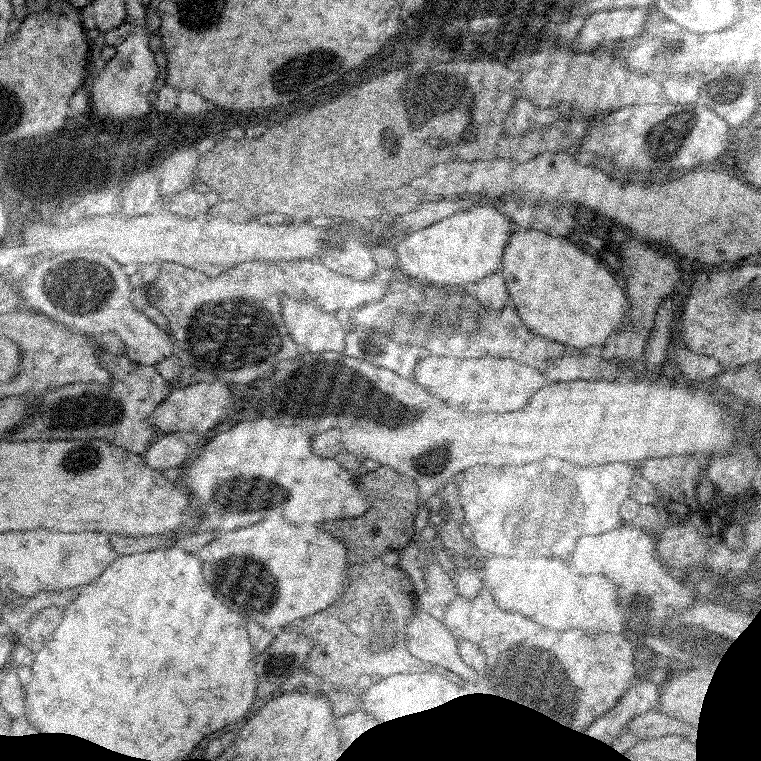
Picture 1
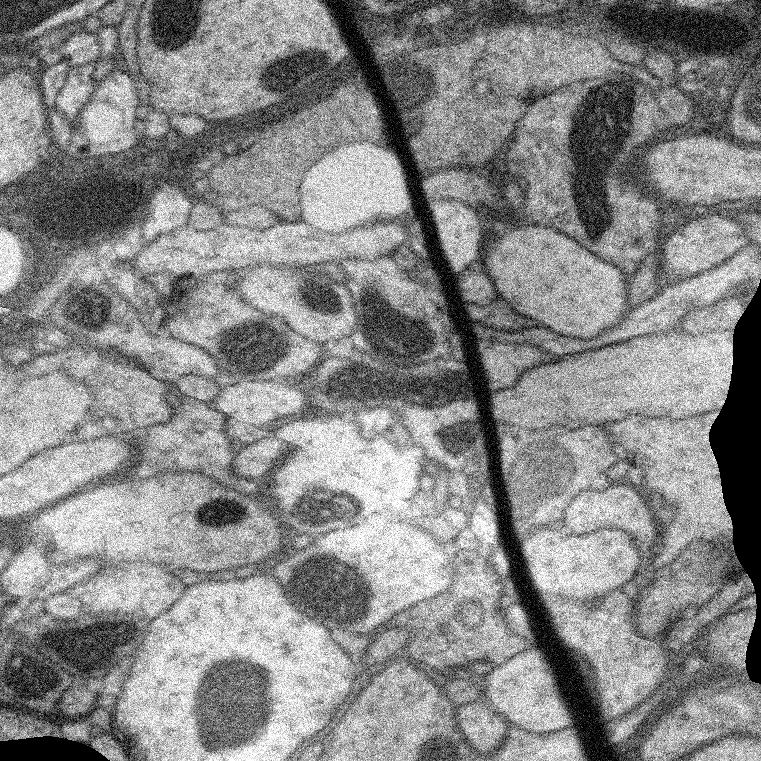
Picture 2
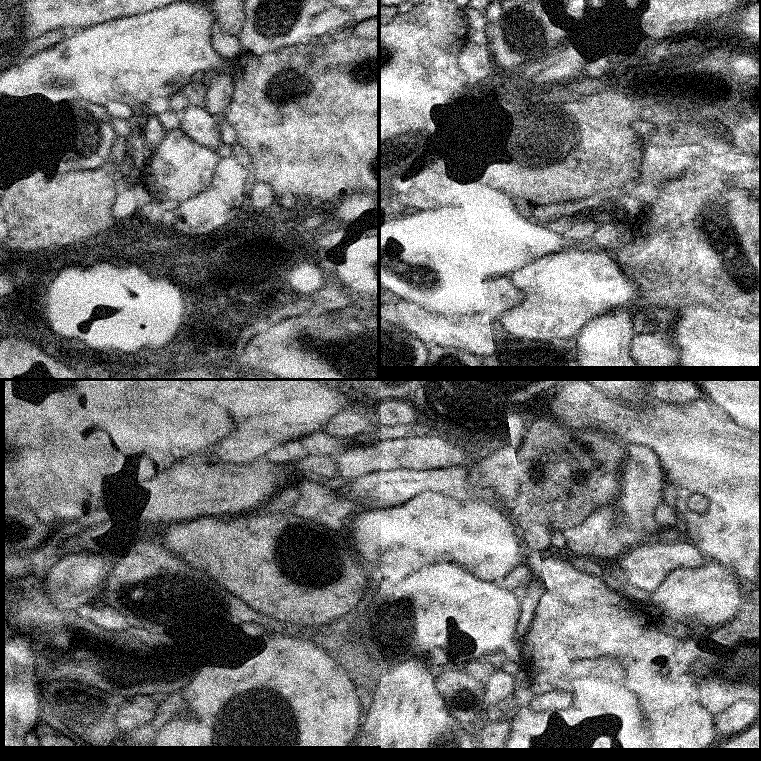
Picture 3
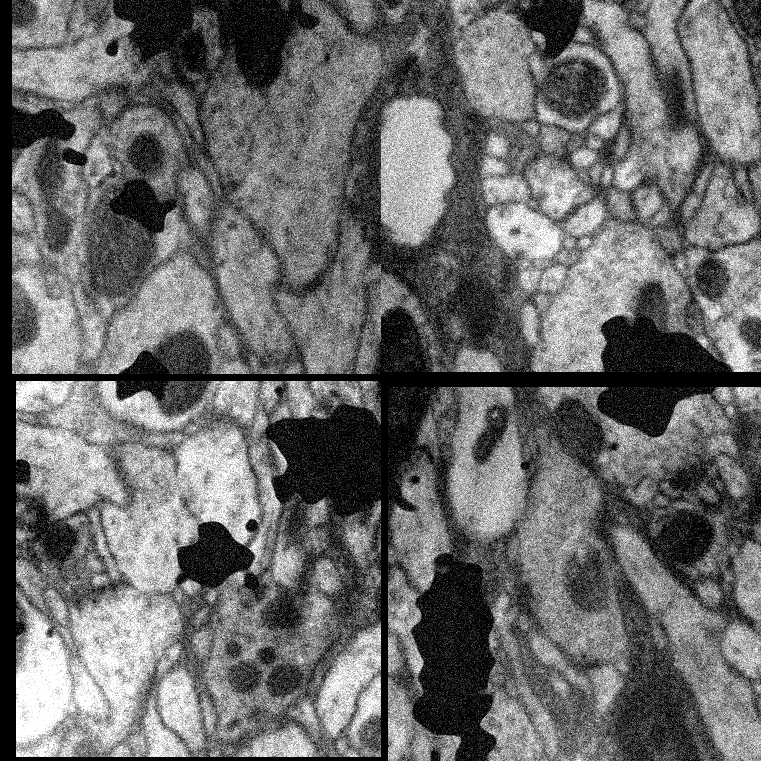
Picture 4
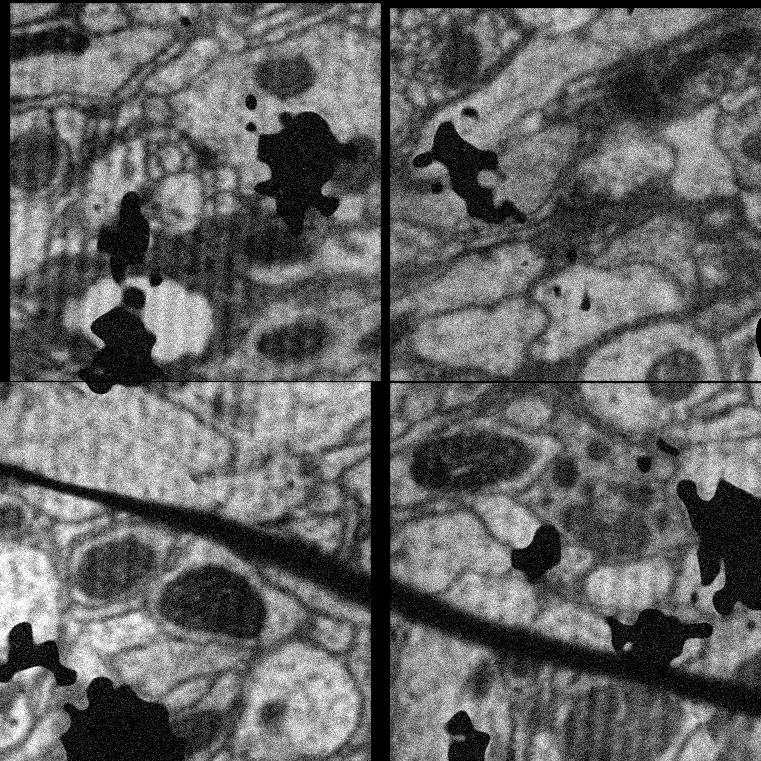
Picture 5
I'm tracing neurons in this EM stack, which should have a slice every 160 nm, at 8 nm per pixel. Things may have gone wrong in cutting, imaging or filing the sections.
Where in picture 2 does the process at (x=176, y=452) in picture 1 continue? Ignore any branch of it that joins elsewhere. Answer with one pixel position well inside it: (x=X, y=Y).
(x=255, y=461)

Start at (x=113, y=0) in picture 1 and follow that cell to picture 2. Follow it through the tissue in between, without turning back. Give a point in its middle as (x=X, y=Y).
(x=82, y=48)

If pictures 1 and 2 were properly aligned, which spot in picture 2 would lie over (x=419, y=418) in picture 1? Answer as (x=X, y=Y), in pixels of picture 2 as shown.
(x=445, y=396)

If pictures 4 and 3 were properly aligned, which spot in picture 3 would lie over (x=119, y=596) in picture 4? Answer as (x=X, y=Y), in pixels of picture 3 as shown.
(x=537, y=645)

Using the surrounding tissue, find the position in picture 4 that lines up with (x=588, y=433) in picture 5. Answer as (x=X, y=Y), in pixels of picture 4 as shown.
(x=320, y=656)

